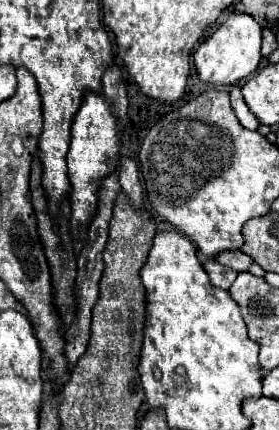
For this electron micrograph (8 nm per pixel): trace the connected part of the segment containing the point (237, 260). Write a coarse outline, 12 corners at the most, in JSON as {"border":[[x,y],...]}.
{"border":[[241,250],[223,252],[217,262],[245,272],[253,260]]}

